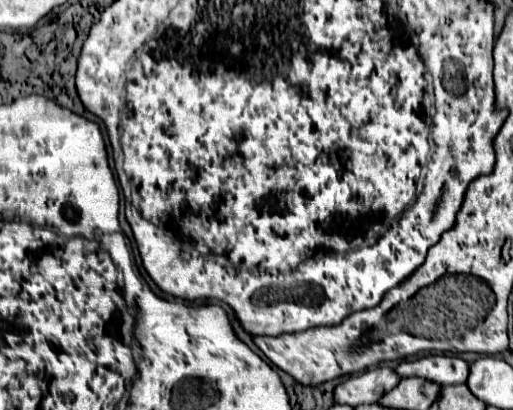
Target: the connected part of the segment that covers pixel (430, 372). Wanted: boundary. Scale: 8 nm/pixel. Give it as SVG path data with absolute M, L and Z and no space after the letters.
M432 353L414 361L404 361L394 371L398 377L422 377L444 387L466 383L468 363L456 355Z

